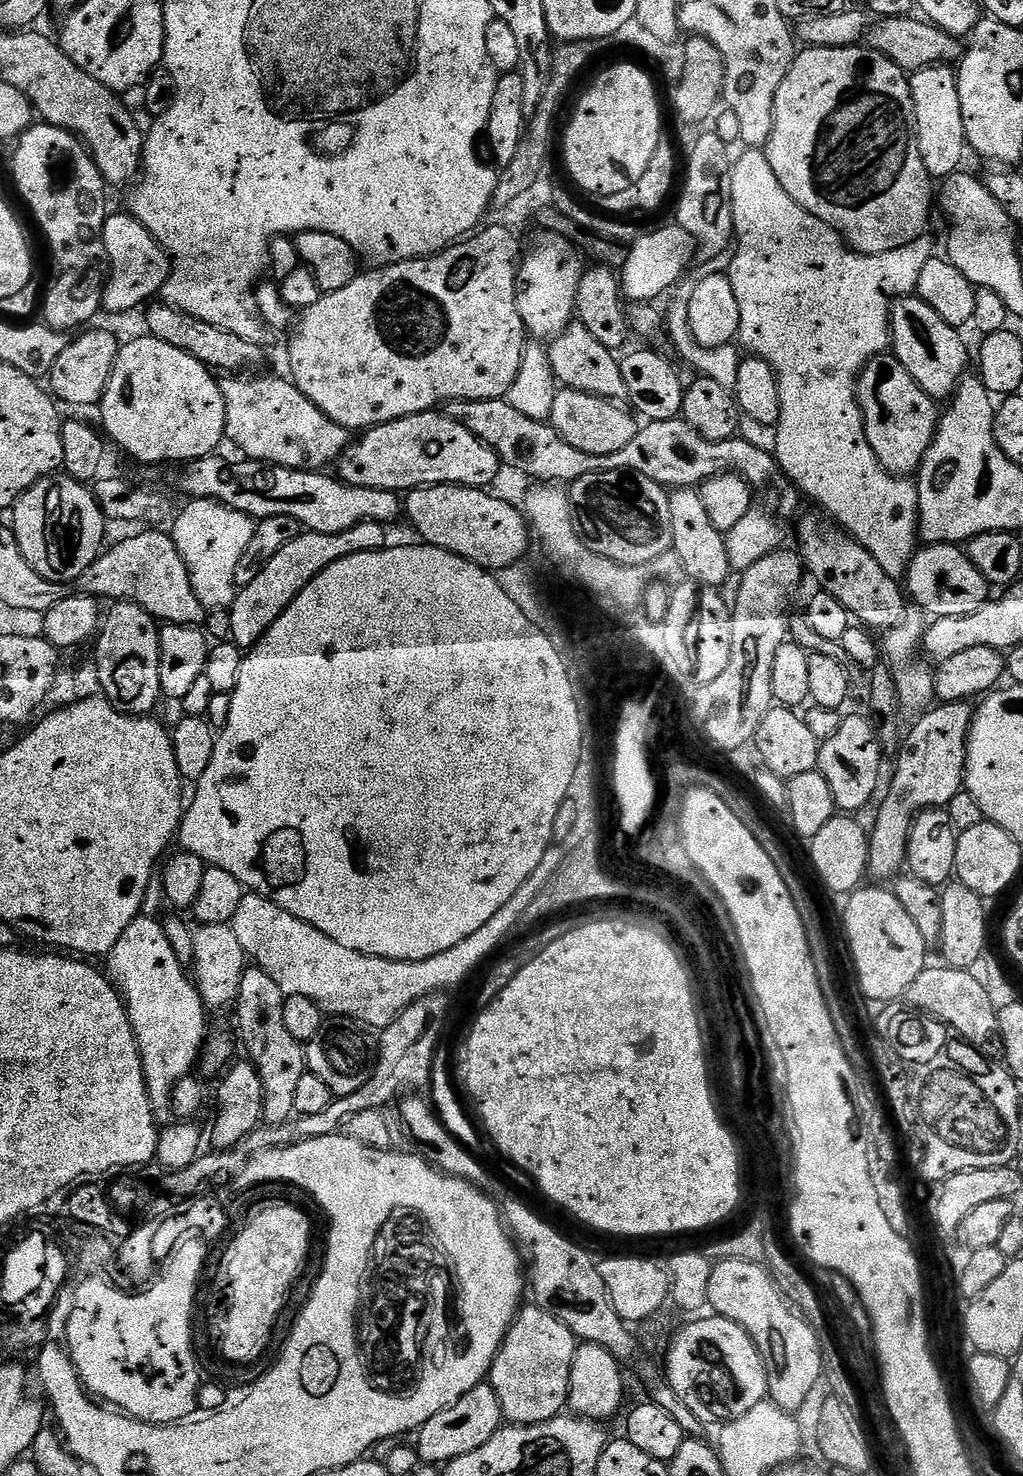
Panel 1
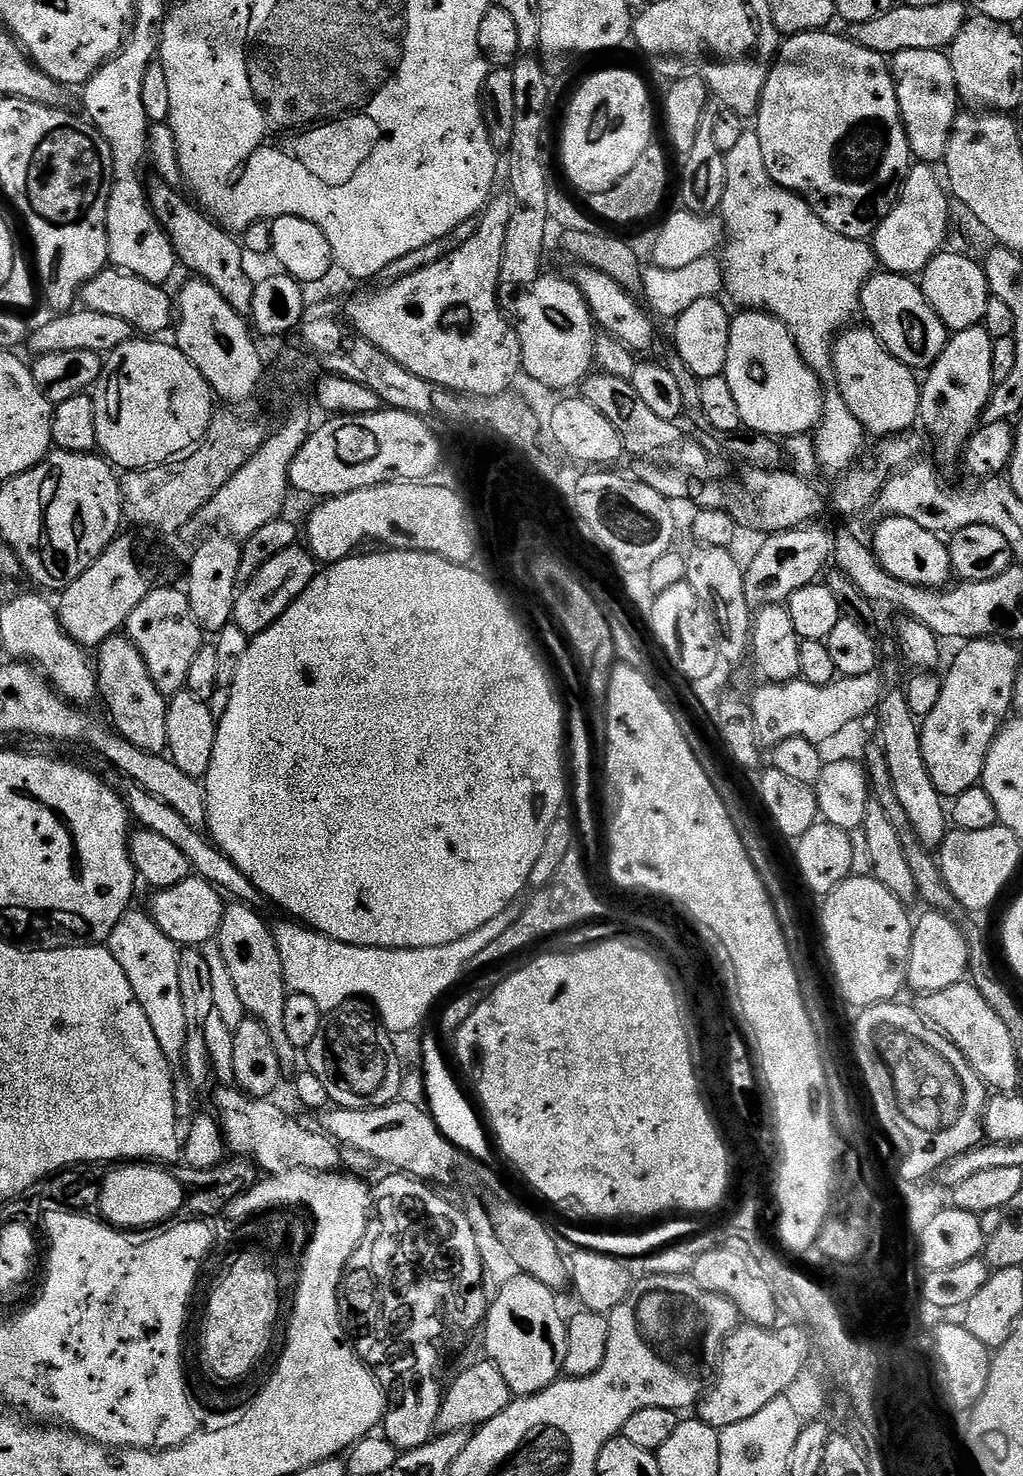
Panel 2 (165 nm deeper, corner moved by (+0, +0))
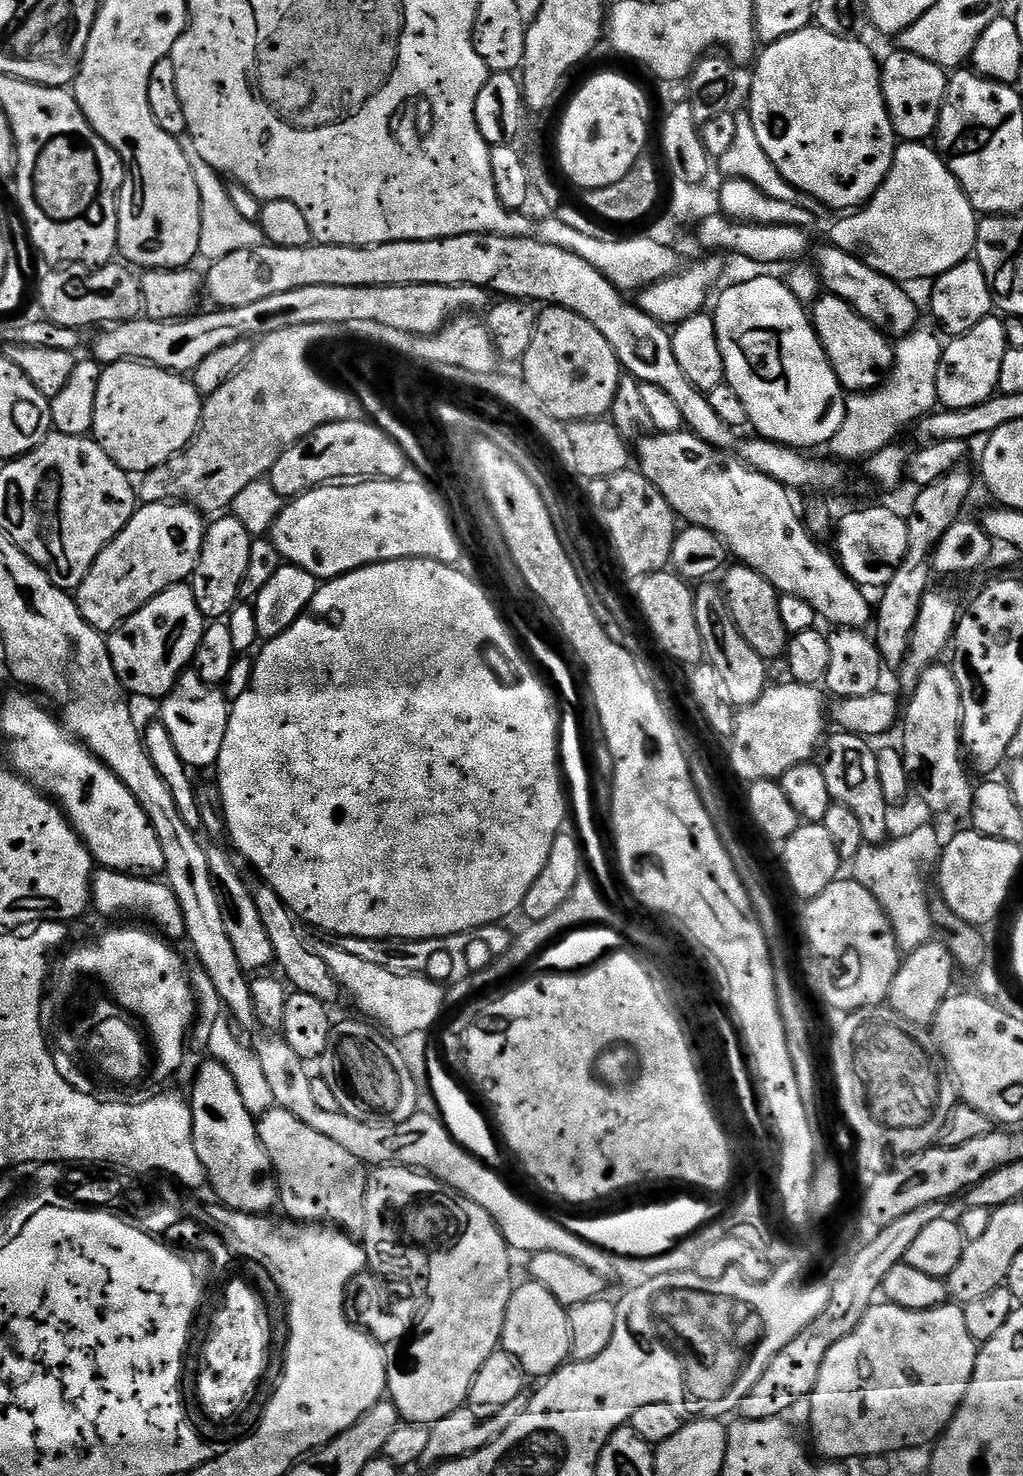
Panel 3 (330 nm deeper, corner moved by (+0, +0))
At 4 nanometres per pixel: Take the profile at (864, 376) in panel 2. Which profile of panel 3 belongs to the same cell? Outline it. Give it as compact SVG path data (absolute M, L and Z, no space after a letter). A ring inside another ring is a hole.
M831 294L821 295L811 305L810 319L843 388L849 393L865 393L885 382L892 370L894 351L893 345L888 345L889 337L885 333L859 316L842 298Z

